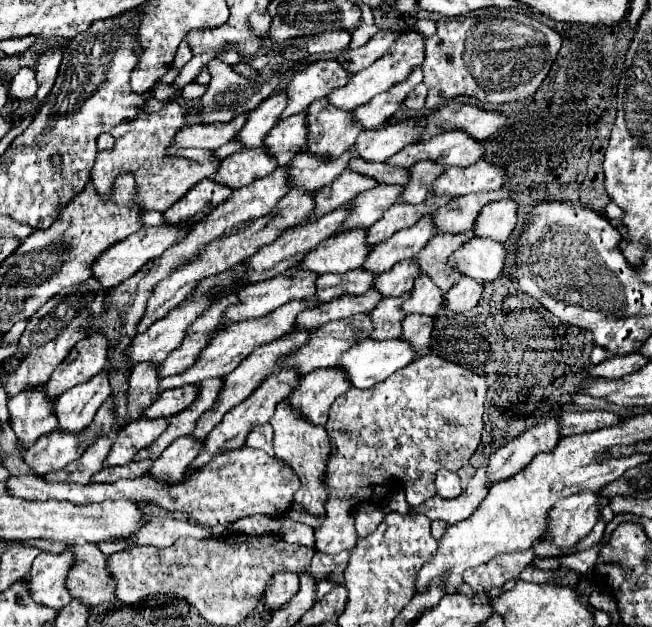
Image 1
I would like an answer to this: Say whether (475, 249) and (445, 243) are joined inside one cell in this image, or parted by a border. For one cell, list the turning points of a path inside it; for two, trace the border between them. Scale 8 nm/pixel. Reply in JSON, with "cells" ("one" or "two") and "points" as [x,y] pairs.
{"cells":"two","points":[[463,275],[460,270],[453,269],[453,266],[449,265],[450,256],[466,242],[476,237]]}

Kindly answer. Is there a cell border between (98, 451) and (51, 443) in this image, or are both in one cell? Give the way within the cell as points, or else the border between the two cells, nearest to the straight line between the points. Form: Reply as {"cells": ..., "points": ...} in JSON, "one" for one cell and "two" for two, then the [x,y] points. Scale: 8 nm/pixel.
{"cells":"two","points":[[45,477],[46,474],[64,469],[64,466],[67,466],[70,462],[75,462],[82,455],[85,447]]}

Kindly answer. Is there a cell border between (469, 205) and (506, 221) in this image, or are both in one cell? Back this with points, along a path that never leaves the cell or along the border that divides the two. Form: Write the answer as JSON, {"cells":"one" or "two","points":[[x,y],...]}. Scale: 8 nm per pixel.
{"cells":"two","points":[[475,227],[477,215],[480,215],[481,207],[487,206],[490,202],[500,201],[501,199],[511,199]]}

